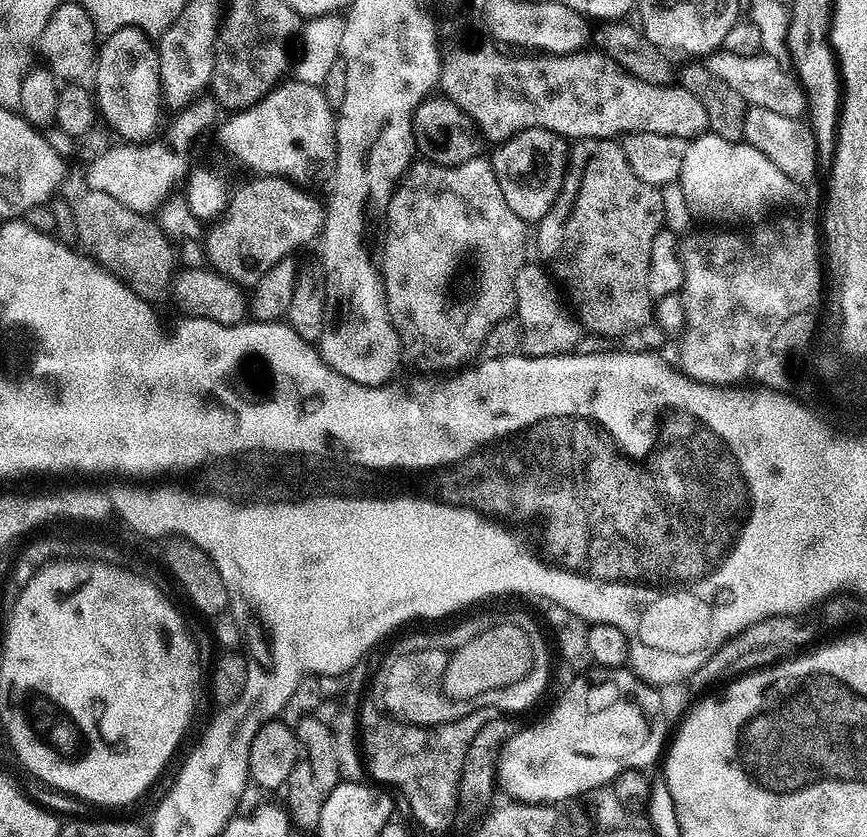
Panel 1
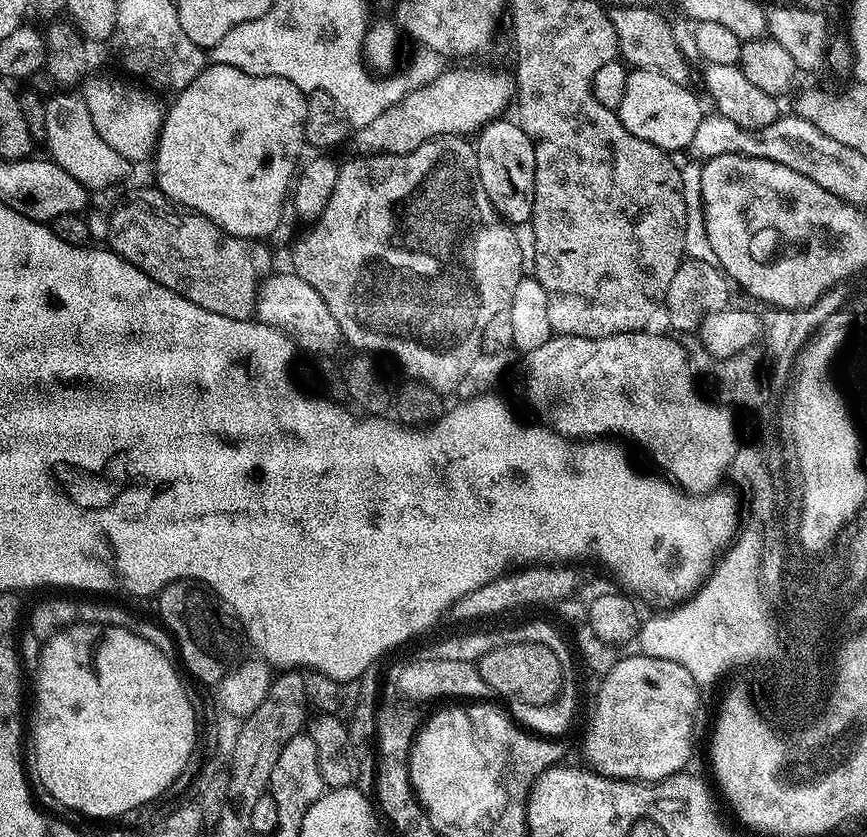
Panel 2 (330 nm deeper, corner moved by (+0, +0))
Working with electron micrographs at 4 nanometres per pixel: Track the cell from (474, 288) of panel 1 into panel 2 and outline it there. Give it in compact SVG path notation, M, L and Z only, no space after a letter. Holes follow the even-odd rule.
M436 136L406 154L378 152L356 154L353 160L345 159L340 165L334 194L330 194L330 202L326 202L326 210L322 210L322 214L315 217L313 224L316 225L292 248L291 267L297 276L310 282L310 286L314 286L318 294L322 294L322 302L330 306L330 314L334 314L334 322L338 322L340 335L347 343L349 340L360 354L389 352L408 371L407 375L411 379L421 380L441 394L455 393L457 381L470 372L476 361L477 351L482 350L482 333L486 325L490 323L490 318L494 318L494 314L507 312L514 298L514 290L522 279L522 253L515 237L516 229L496 213L478 174L475 147L466 141L464 136Z

